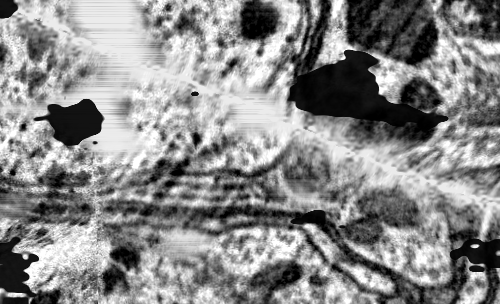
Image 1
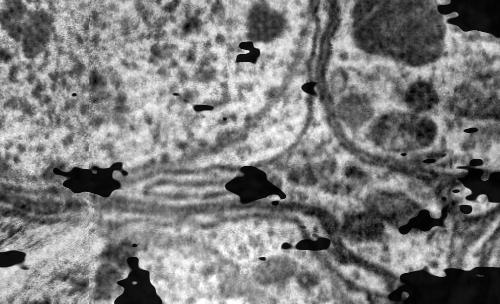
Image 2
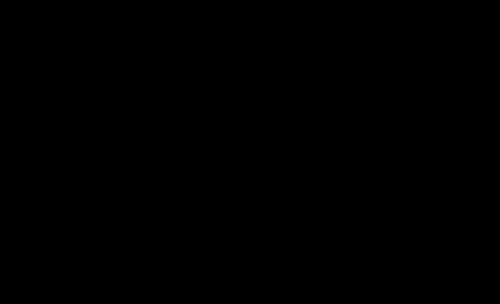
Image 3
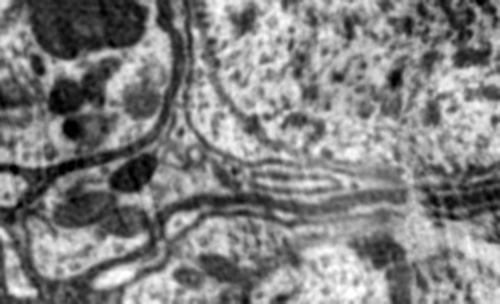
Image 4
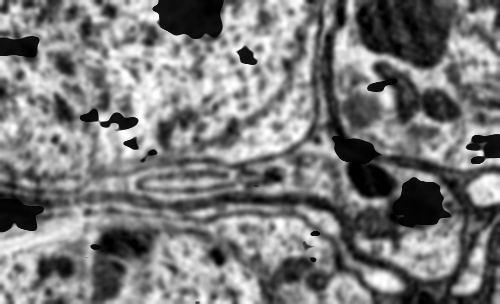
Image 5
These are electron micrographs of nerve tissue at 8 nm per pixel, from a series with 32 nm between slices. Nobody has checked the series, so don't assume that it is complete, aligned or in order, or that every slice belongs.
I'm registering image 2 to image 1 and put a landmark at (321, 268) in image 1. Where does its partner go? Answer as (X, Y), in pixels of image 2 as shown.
(308, 267)

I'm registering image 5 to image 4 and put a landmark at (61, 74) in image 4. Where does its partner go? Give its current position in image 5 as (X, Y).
(432, 83)

